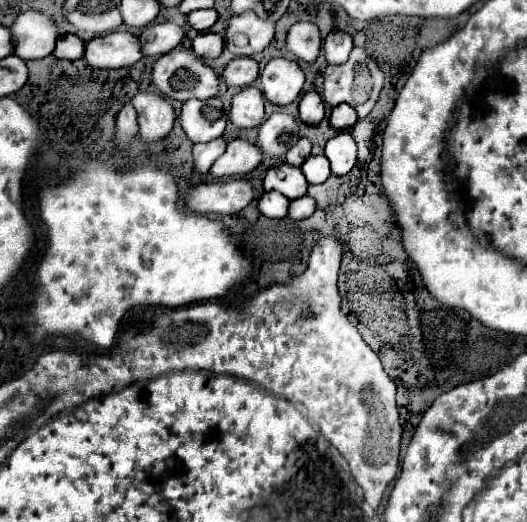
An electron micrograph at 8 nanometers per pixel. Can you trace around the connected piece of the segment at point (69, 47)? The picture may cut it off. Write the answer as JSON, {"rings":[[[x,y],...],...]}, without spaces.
{"rings":[[[64,34],[58,38],[52,54],[56,58],[64,58],[64,60],[78,60],[84,56],[84,42],[74,34]]]}

